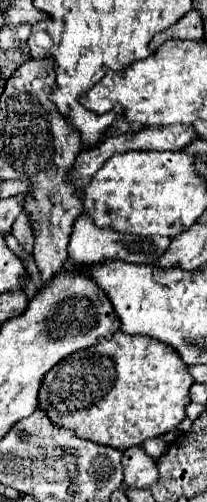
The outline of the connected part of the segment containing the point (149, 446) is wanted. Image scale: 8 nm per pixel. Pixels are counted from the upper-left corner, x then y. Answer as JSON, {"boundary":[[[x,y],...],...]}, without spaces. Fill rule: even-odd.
{"boundary":[[[162,438],[146,440],[142,446],[144,446],[144,450],[146,450],[152,458],[160,458],[160,456],[166,452],[166,448],[168,448],[168,444],[166,444]]]}

